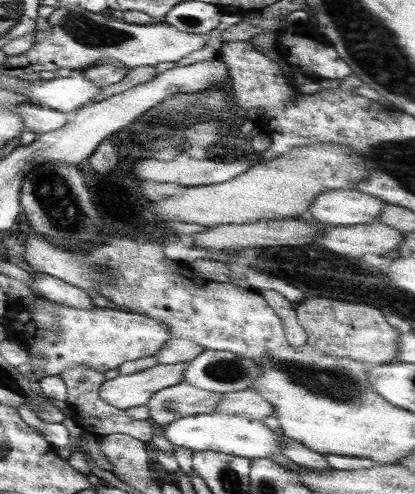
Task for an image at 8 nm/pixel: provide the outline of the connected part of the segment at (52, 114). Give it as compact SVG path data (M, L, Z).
M22 104L13 108L13 111L20 115L26 130L38 134L44 134L64 126L71 116L54 109L42 108L39 105Z

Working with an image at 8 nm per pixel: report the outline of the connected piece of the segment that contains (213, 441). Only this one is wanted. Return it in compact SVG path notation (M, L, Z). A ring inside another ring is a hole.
M210 413L186 415L162 428L162 434L172 444L185 447L193 452L212 451L243 457L246 459L262 459L280 453L283 436L270 430L262 421L249 419L247 416Z

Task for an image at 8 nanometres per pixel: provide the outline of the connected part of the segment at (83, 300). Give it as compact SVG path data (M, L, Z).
M44 273L32 274L32 276L34 284L32 287L29 286L29 289L37 298L48 298L48 300L56 304L79 308L80 310L97 308L92 303L92 293L88 291Z

